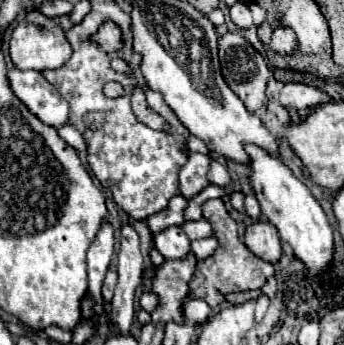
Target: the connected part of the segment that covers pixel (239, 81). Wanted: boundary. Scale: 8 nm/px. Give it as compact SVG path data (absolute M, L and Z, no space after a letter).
M228 32L228 34L220 36L218 48L220 48L222 76L224 76L226 84L238 94L238 98L244 102L244 106L250 112L258 110L266 102L264 90L266 90L266 84L268 84L268 78L270 78L270 68L268 68L266 60L238 32Z

